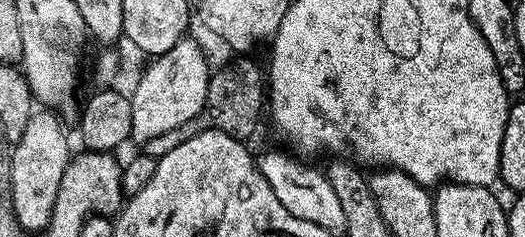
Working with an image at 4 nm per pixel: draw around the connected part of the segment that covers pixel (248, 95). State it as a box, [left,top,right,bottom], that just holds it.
[143,56,267,158]

